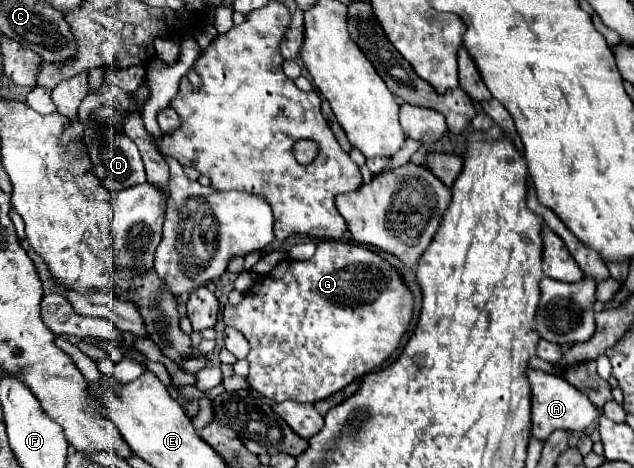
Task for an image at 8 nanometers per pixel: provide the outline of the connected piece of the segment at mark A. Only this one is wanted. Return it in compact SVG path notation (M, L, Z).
M528 370L530 386L532 386L532 436L538 440L546 440L554 430L566 432L584 432L588 426L598 422L604 412L586 400L586 394L566 382L562 376L546 374L540 370Z

